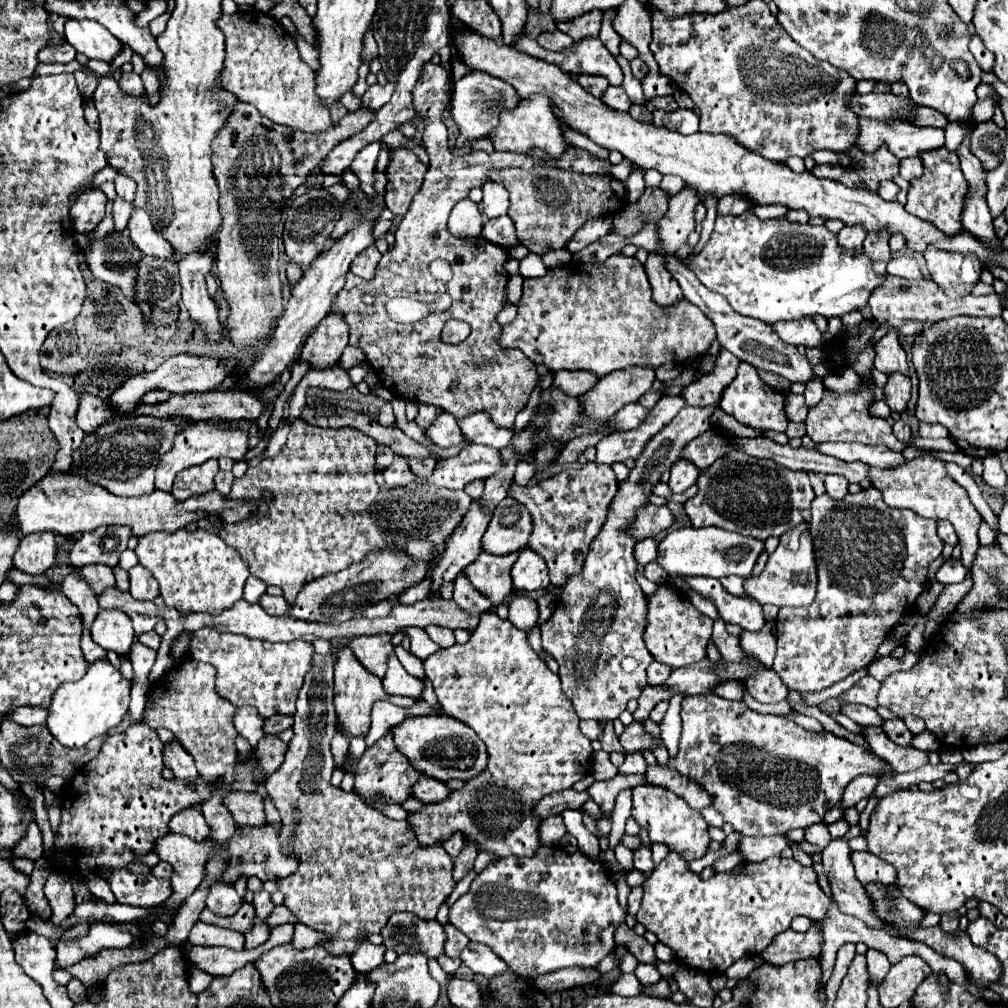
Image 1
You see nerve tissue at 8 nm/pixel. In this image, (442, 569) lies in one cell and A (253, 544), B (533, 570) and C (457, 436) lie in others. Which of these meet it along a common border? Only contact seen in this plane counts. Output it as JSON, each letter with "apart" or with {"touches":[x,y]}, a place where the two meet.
{"A":{"touches":[456,527]},"B":"apart","C":"apart"}

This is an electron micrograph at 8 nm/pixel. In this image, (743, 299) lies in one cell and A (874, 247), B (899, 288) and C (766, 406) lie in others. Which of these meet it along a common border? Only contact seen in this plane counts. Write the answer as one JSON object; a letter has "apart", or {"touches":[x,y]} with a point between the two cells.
{"A":{"touches":[868,256]},"B":{"touches":[875,288]},"C":"apart"}

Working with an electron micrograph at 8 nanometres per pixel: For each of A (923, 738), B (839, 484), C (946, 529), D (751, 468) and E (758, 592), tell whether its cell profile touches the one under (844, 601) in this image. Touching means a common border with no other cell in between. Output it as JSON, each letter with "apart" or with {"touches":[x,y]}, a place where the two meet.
{"A":"apart","B":{"touches":[836,498]},"C":{"touches":[939,534]},"D":{"touches":[810,509]},"E":{"touches":[816,572]}}

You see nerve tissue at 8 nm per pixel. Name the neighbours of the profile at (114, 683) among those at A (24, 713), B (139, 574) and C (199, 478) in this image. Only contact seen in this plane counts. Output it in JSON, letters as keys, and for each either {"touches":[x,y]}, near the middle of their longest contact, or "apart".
{"A":{"touches":[47,715]},"B":"apart","C":"apart"}

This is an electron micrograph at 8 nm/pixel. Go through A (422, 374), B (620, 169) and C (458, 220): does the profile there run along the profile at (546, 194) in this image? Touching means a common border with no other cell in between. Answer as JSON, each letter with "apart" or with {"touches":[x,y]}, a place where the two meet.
{"A":{"touches":[545,164]},"B":{"touches":[616,179]},"C":"apart"}

